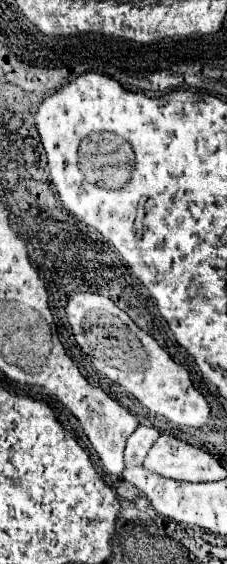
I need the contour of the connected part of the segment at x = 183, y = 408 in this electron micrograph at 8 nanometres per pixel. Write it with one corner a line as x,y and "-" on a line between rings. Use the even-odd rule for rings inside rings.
73,292
67,300
65,312
77,344
83,348
83,354
89,356
93,366
111,382
119,384
127,394
145,404
153,414
165,416
175,424
195,428
209,420
209,404
203,394
193,388
189,372
175,364
157,340
143,332
121,308
113,304
111,298
89,292
-
85,346
95,346
97,350
85,350

